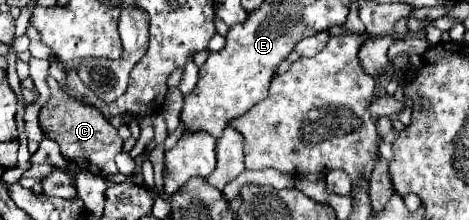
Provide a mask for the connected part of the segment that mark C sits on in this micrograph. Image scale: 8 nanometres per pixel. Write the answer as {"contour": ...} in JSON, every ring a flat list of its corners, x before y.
{"contour":[[47,78,47,84,51,88,51,100,41,108,39,114,41,128,61,146,63,156,75,158,75,162,79,162,79,166,83,166,85,170,97,176,115,174,117,172,115,156,123,150,123,140,119,138,117,128,111,126,109,120,103,118,103,114,99,114,97,108,83,104,73,96,67,96,57,80]]}

